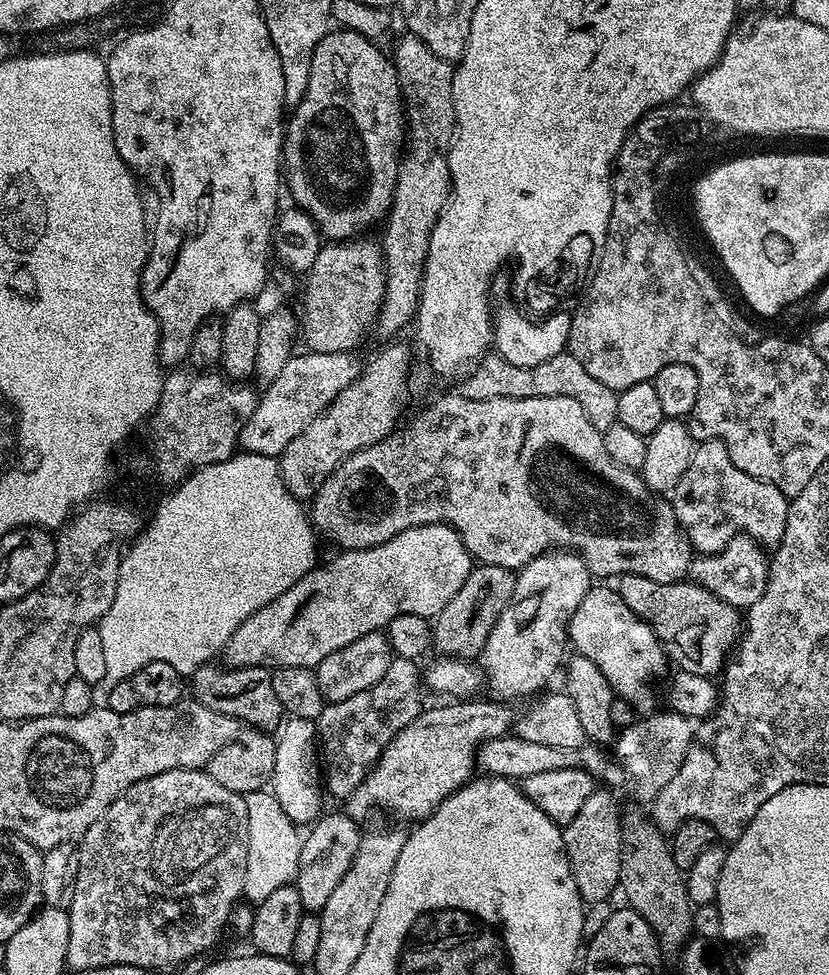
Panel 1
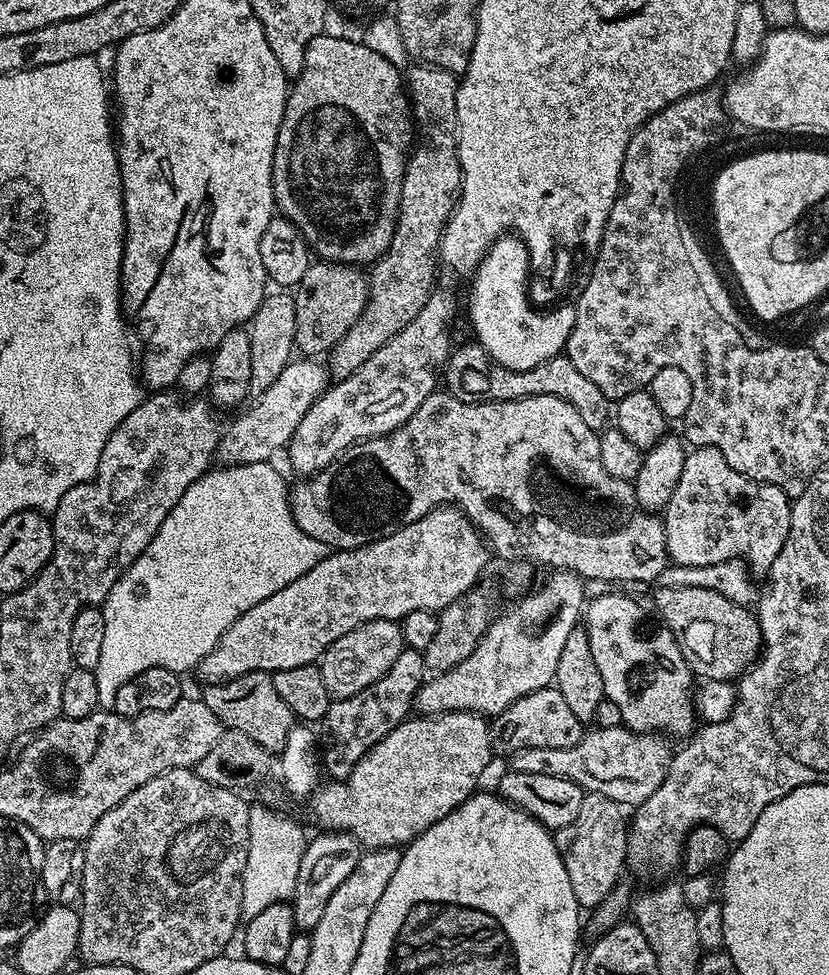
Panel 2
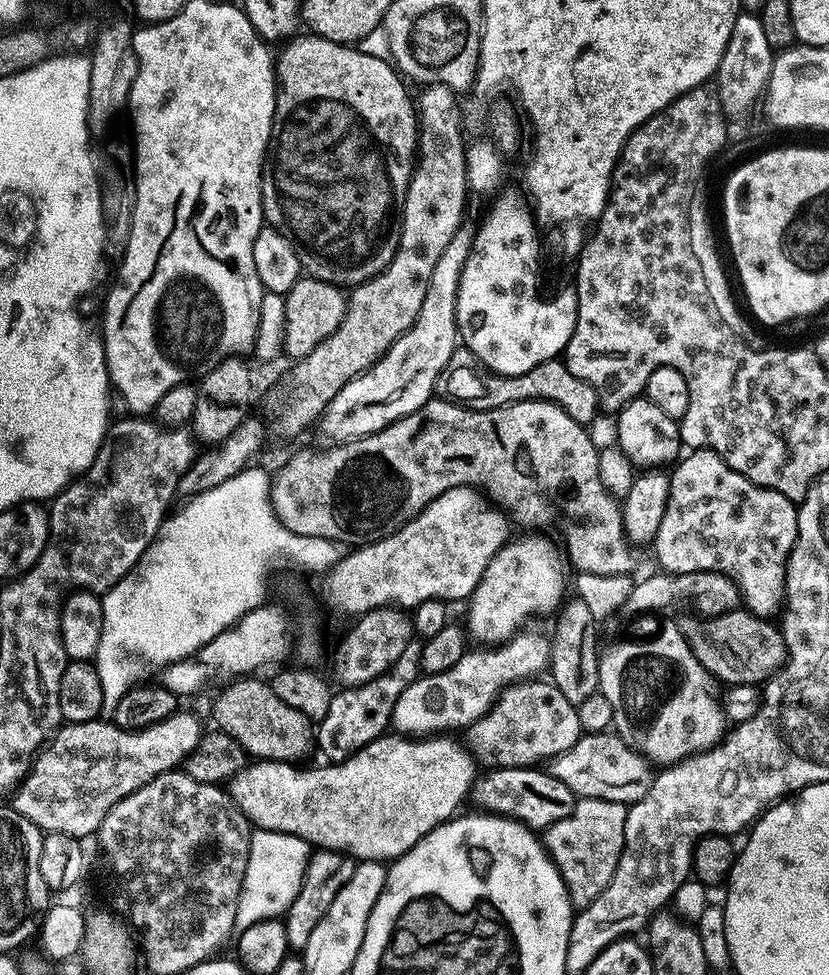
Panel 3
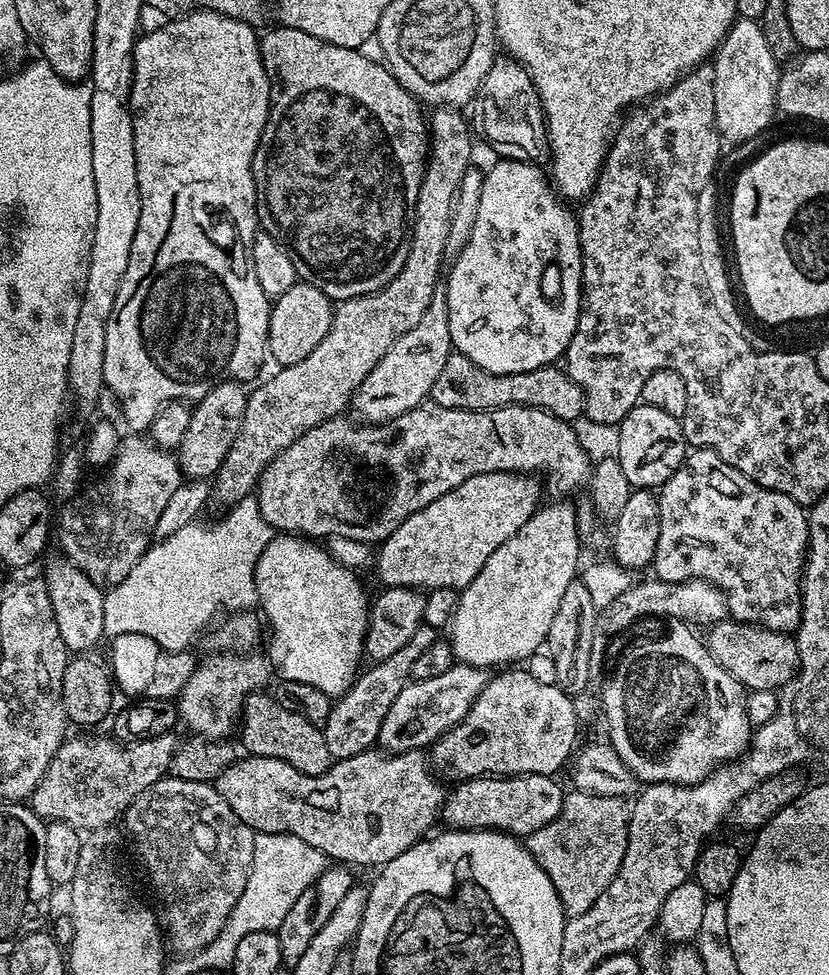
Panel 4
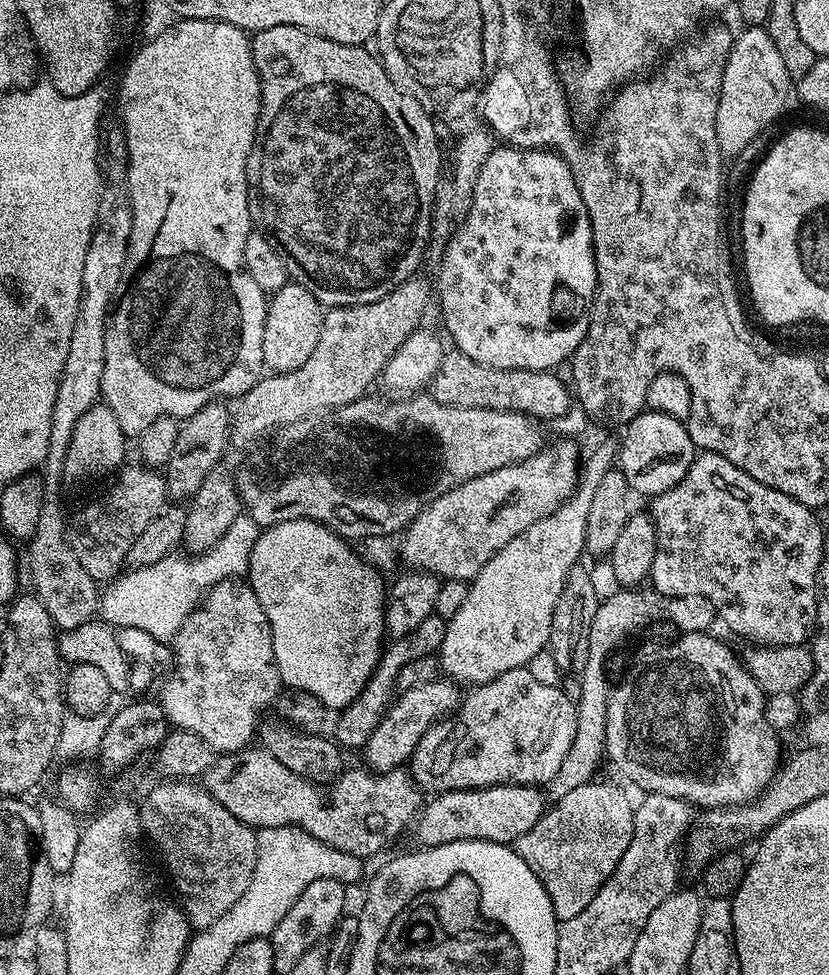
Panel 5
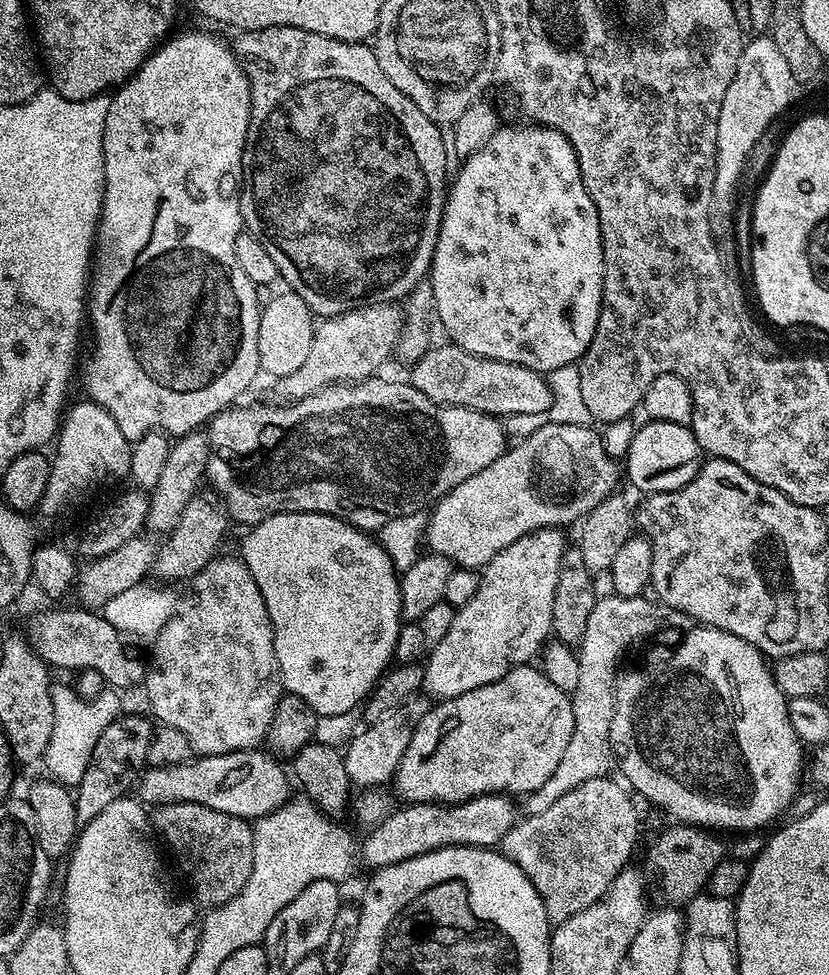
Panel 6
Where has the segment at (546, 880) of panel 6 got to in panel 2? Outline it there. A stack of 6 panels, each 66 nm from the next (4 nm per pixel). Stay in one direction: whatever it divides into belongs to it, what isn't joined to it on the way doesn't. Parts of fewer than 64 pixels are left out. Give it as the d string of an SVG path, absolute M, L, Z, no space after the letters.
M588 794L584 797L584 805L580 816L570 822L570 826L562 826L555 829L554 835L558 854L566 866L566 874L570 874L570 886L574 886L574 898L578 898L581 909L594 910L607 896L617 891L620 880L620 871L625 871L628 858L628 829L629 821L624 820L625 809L618 802L610 798L602 798L595 794Z

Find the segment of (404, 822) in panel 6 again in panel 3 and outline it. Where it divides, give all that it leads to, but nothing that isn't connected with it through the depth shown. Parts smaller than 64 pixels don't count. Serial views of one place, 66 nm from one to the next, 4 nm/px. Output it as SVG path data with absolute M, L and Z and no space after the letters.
M494 768L485 771L472 785L471 803L476 803L481 813L508 816L533 830L543 830L554 822L566 818L574 810L578 797L566 782L558 782L546 770L530 768Z

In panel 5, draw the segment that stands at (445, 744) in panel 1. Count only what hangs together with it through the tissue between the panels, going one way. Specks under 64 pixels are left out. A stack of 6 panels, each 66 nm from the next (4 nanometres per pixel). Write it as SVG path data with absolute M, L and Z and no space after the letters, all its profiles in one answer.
M249 746L241 748L239 752L226 752L217 755L212 769L204 773L202 777L202 787L213 796L234 818L238 818L243 824L249 824L257 830L261 828L277 828L287 824L299 826L306 830L318 842L326 842L346 854L354 854L361 858L376 856L399 832L409 831L410 825L415 821L421 807L421 789L412 778L411 771L404 768L395 768L392 772L374 772L367 767L349 767L341 771L340 775L332 781L330 791L332 800L327 796L325 789L319 784L305 780L303 776L294 774L278 758L271 756L265 748L259 746Z

